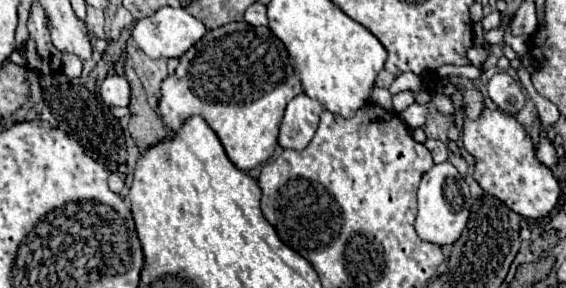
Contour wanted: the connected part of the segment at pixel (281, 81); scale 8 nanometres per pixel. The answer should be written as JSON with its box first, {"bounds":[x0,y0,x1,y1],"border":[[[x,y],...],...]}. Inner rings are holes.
{"bounds":[157,21,301,171],"border":[[[239,21],[207,31],[179,59],[177,71],[161,81],[157,107],[169,131],[179,131],[193,115],[203,117],[219,137],[229,161],[249,171],[273,155],[283,111],[301,91],[287,49],[271,29]]]}

